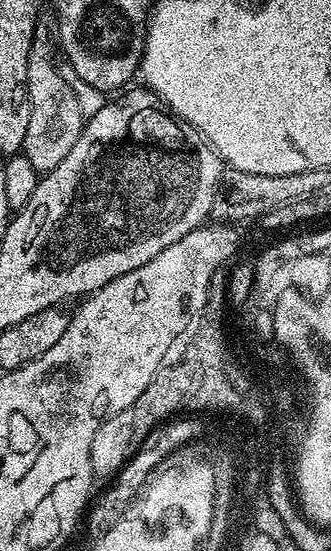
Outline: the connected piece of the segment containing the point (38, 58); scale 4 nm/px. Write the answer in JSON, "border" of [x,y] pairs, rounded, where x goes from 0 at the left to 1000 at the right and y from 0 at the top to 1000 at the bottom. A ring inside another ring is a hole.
{"border":[[[121,44],[106,51],[106,78],[94,82],[94,102],[82,109],[82,172],[88,174],[88,234],[76,238],[76,254],[63,278],[100,298],[121,318],[145,316],[208,276],[221,261],[233,261],[233,247],[245,247],[257,216],[245,207],[242,191],[221,174],[221,162],[184,142],[184,131],[169,109],[151,105],[154,83],[160,91],[160,69],[142,64],[139,45]]]}

